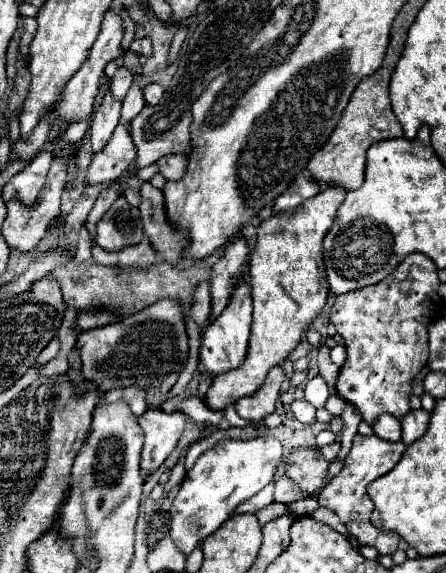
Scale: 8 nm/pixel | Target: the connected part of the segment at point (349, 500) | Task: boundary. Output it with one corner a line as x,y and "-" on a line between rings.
355,435
351,451
343,461
345,463
343,469
339,471
339,475
333,477
333,481
319,495
319,505
331,509
341,519
341,523
347,527
347,531
353,537
357,537
359,543
373,545
379,551
379,555
391,555
397,549
399,535
395,531
381,531
371,523
373,503
367,495
367,485
373,483
377,477
389,473
397,465
397,461
401,459
403,451
405,451
405,445
401,441
391,443
391,441
379,439
377,435
371,435
371,437

